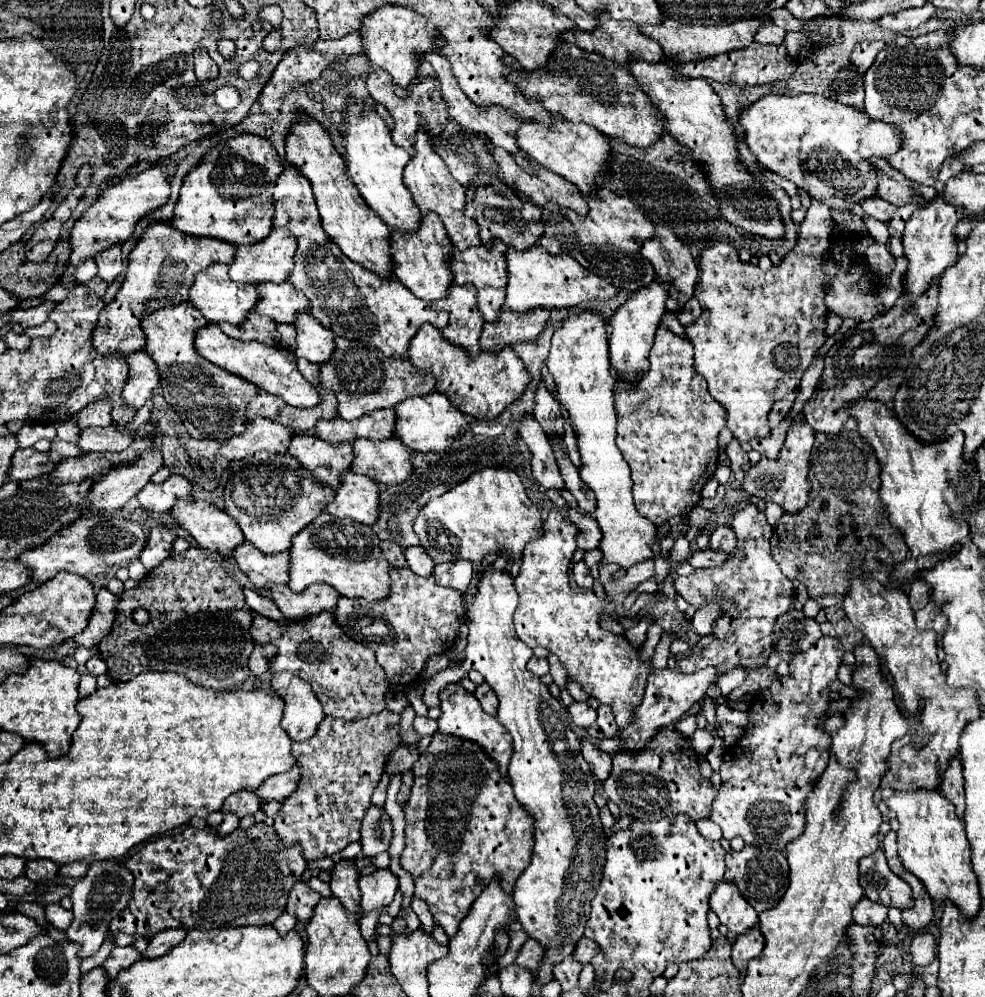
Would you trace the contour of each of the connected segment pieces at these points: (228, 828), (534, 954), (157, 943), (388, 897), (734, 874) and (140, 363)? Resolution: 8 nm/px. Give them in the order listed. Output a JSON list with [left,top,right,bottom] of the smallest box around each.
[[218,814,240,834],[514,938,544,972],[142,928,188,958],[358,870,398,914],[724,846,788,914],[122,352,158,408]]

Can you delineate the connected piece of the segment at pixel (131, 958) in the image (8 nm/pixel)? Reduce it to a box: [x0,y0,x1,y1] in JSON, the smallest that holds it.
[102,946,140,978]

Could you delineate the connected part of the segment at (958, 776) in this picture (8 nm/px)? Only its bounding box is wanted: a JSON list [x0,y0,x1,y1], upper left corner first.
[940,756,964,818]

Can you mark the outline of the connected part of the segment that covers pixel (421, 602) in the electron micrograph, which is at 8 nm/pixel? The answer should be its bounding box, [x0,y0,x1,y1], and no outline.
[334,568,466,686]

